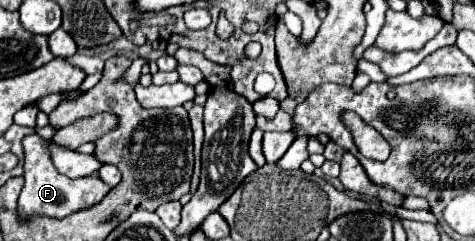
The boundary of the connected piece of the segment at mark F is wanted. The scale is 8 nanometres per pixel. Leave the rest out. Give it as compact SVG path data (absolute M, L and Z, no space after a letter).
M27 135L23 137L23 151L25 151L25 161L23 161L23 177L25 177L25 187L19 195L19 205L17 205L17 213L21 221L29 221L35 215L45 215L45 217L65 217L73 211L91 207L95 203L99 203L107 193L109 187L99 179L99 177L81 177L81 179L69 179L61 173L57 173L57 169L53 167L49 153L45 149L45 139L41 139L39 135Z

